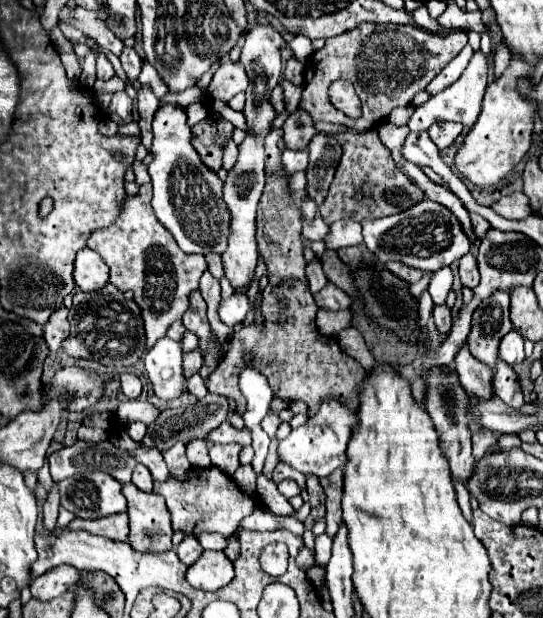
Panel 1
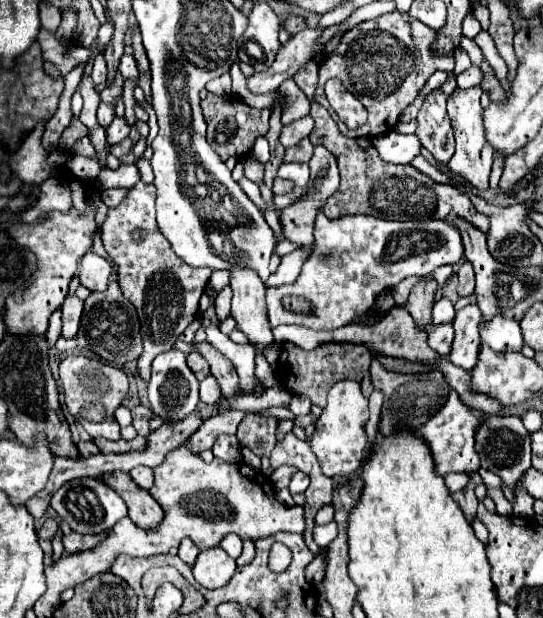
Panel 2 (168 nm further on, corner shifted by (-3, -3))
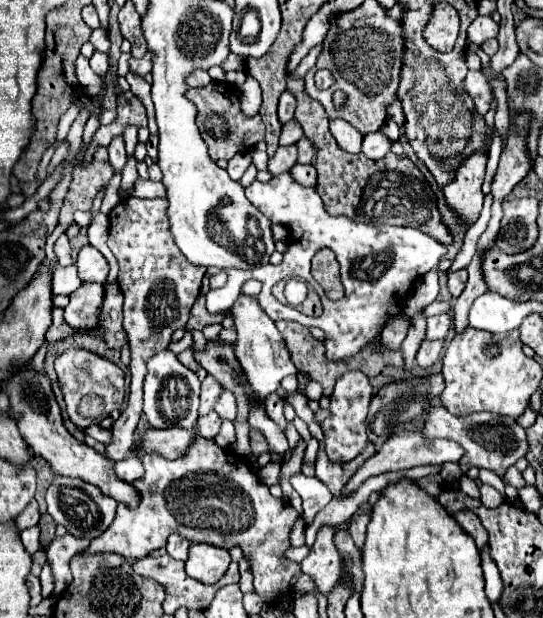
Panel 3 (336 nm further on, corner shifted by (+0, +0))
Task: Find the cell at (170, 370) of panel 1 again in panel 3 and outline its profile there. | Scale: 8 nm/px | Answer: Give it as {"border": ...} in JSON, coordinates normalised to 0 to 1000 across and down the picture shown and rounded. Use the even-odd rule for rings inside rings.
{"border":[[[298,566],[273,583],[273,605],[265,618],[265,670],[280,693],[339,689],[354,693],[365,680],[368,615],[361,602],[346,599],[317,566]]]}

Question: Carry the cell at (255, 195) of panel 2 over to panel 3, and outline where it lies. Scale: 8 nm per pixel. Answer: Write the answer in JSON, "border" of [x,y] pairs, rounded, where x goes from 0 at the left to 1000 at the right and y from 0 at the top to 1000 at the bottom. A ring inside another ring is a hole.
{"border":[[[530,278],[505,285],[497,294],[475,294],[468,291],[453,304],[457,324],[505,362],[527,362],[534,372],[530,385],[530,405],[523,411],[523,421],[512,430],[483,430],[483,434],[460,434],[460,437],[435,437],[435,434],[383,434],[383,450],[398,447],[401,440],[420,443],[420,460],[405,469],[387,469],[379,476],[379,498],[394,498],[394,492],[416,492],[416,498],[427,495],[435,485],[446,456],[468,450],[486,460],[475,485],[486,495],[486,505],[508,521],[508,518],[541,518],[564,531],[589,531],[608,553],[597,553],[600,576],[608,583],[626,583],[652,576],[663,563],[670,563],[678,553],[689,550],[689,544],[703,534],[703,524],[711,524],[722,511],[737,508],[748,492],[748,472],[755,472],[759,460],[777,450],[785,440],[807,430],[807,424],[821,414],[825,401],[799,388],[796,382],[785,382],[773,372],[744,369],[744,366],[689,366],[689,362],[667,362],[652,359],[641,350],[604,350],[597,340],[593,320],[586,317],[586,307],[578,301],[556,301],[549,298]],[[589,401],[608,401],[619,411],[619,421],[626,427],[628,456],[634,460],[634,482],[630,485],[604,485],[593,472],[593,463],[575,450],[571,443],[571,421]],[[530,450],[560,450],[575,466],[586,472],[597,508],[589,515],[567,515],[536,495],[527,495],[510,487],[501,476],[501,464],[516,453]]]}

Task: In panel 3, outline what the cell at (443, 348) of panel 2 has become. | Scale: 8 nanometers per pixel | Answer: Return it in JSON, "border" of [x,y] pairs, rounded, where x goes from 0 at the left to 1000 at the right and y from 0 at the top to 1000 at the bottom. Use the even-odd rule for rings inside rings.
{"border":[[[781,550],[781,553],[773,557],[770,576],[766,576],[770,592],[773,592],[773,595],[796,592],[796,589],[810,579],[814,563],[818,563],[818,550]]]}

